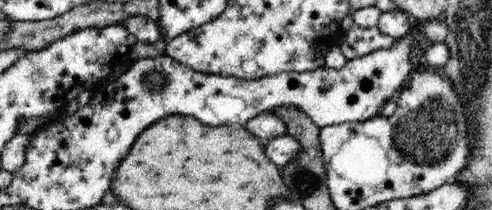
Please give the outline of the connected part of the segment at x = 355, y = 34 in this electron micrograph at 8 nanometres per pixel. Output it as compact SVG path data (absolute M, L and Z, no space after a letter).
M354 24L345 35L346 40L339 47L349 61L395 44L395 39L381 33L378 27L361 28Z

